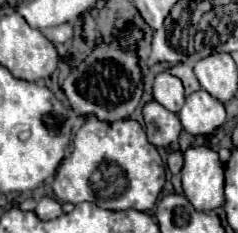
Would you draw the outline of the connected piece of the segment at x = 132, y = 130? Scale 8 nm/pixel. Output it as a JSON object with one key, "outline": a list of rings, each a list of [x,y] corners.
{"outline":[[[93,116],[85,118],[83,128],[75,134],[73,140],[73,154],[61,162],[55,180],[53,180],[53,192],[57,196],[57,200],[61,202],[71,202],[71,204],[79,204],[79,202],[93,202],[99,208],[105,210],[153,210],[155,202],[163,190],[165,184],[165,168],[161,162],[161,156],[157,152],[157,148],[147,140],[145,130],[135,122],[135,120],[117,120],[113,124],[107,122],[99,122]]]}

